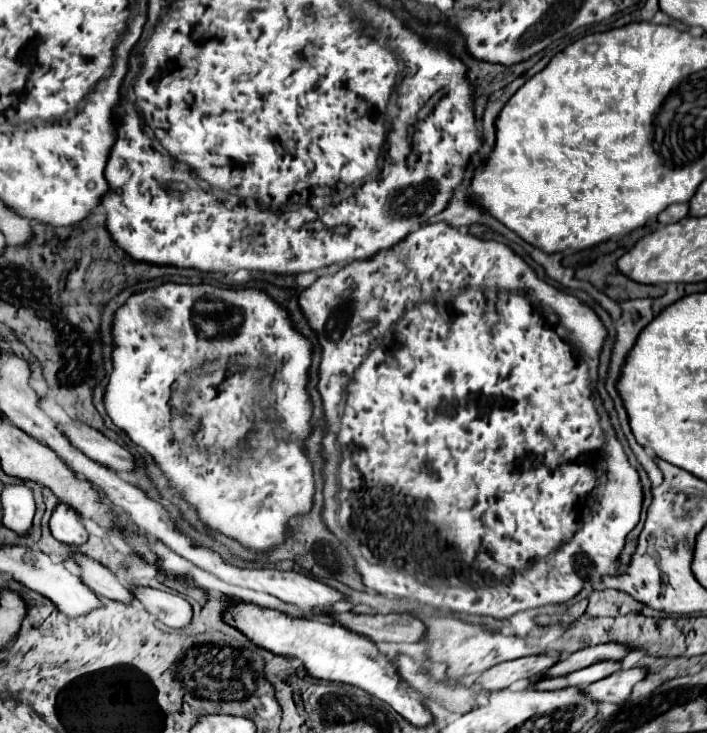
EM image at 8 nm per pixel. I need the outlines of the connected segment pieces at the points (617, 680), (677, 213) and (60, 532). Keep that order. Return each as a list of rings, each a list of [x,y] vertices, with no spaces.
[[[629,668],[629,670],[621,670],[615,672],[603,680],[597,680],[595,684],[589,684],[585,688],[581,688],[581,692],[589,698],[595,700],[597,704],[605,704],[605,702],[625,702],[631,694],[631,688],[645,678],[645,670],[643,668]]]
[[[671,204],[669,208],[665,208],[661,214],[659,214],[659,222],[661,224],[673,224],[673,222],[679,222],[687,216],[689,212],[689,204]]]
[[[59,504],[51,516],[51,534],[63,542],[63,544],[69,544],[69,546],[83,546],[89,538],[87,530],[83,528],[83,524],[79,522],[79,516],[73,508],[65,506],[65,504]]]

